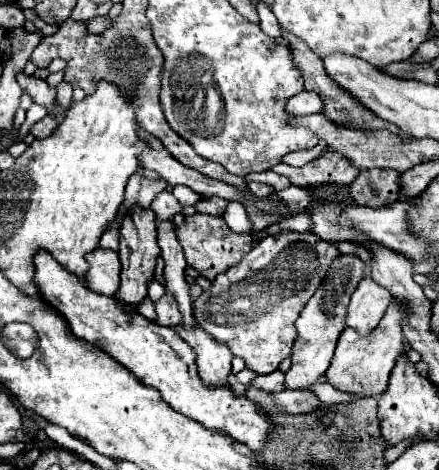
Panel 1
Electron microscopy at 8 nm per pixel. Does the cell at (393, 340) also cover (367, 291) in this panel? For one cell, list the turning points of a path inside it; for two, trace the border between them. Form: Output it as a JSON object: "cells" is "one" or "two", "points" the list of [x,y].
{"cells":"two","points":[[346,327],[351,327],[354,331],[358,332],[358,335],[368,336],[378,326],[392,300]]}

